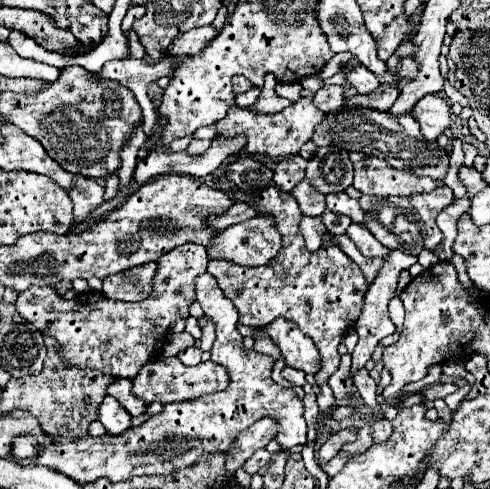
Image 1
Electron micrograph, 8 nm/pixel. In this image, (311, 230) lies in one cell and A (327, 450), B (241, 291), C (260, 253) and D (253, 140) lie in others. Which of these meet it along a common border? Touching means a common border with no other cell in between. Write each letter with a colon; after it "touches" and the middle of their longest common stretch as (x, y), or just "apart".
A: apart
B: touches (304, 240)
C: apart
D: apart

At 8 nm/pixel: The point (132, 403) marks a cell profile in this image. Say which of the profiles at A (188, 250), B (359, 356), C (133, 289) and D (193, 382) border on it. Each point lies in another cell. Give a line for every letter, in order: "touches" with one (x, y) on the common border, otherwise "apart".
A: touches (124, 378)
B: apart
C: apart
D: touches (135, 395)

